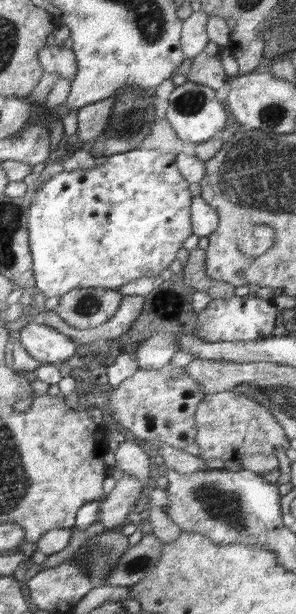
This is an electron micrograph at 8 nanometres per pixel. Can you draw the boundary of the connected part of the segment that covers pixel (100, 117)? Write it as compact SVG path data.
M113 97L81 107L77 113L77 139L85 142L101 137L107 126L107 118L111 114L111 106L115 104Z

